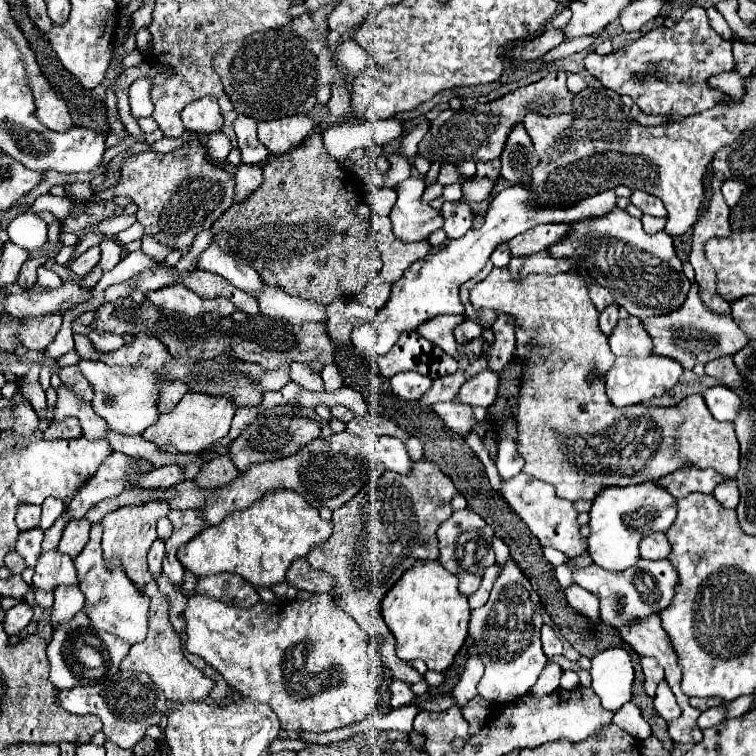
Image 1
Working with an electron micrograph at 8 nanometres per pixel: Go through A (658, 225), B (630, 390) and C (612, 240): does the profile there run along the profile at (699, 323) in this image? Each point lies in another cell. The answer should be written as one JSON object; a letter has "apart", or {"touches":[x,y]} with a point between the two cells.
{"A":"apart","B":{"touches":[670,358]},"C":{"touches":[673,310]}}

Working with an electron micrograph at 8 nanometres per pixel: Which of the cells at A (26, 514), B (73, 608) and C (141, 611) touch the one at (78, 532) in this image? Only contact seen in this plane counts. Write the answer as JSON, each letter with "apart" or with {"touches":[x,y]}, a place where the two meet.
{"A":"apart","B":"apart","C":{"touches":[86,543]}}

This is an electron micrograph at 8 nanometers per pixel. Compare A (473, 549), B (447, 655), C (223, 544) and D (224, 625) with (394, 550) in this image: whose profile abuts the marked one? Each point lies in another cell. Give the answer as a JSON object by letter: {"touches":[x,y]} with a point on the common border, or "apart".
{"A":{"touches":[436,535]},"B":{"touches":[398,580]},"C":{"touches":[324,541]},"D":{"touches":[342,608]}}

